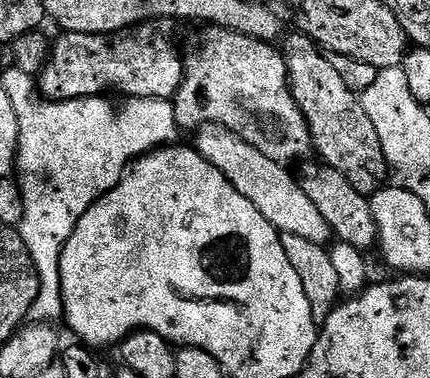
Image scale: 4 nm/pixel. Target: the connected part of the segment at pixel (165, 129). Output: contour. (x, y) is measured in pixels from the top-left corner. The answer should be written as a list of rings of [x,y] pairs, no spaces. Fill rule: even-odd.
[[[106,97],[73,99],[67,103],[53,104],[50,110],[54,111],[34,111],[30,119],[23,118],[18,124],[16,182],[23,199],[20,234],[24,245],[28,245],[28,253],[40,277],[40,293],[29,313],[29,318],[35,324],[50,325],[55,322],[53,319],[63,318],[60,257],[80,217],[84,217],[84,213],[88,213],[94,202],[107,195],[121,181],[134,160],[141,159],[160,147],[169,147],[179,142],[180,128],[171,100],[127,98],[123,103],[126,104],[117,111]]]

